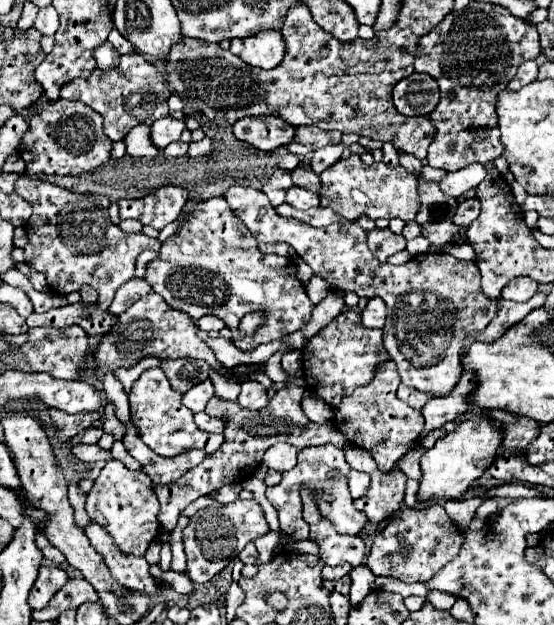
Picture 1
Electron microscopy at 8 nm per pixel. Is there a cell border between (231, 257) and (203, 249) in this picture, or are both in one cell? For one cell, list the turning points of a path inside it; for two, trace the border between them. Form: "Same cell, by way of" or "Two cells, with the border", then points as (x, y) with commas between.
Same cell, by way of (217, 258)

